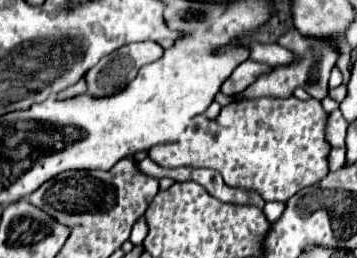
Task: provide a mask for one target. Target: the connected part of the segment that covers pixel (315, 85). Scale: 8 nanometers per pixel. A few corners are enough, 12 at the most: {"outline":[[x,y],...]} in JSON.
{"outline":[[287,29],[289,65],[261,73],[235,101],[287,99],[297,87],[325,99],[339,57],[333,37]]}

